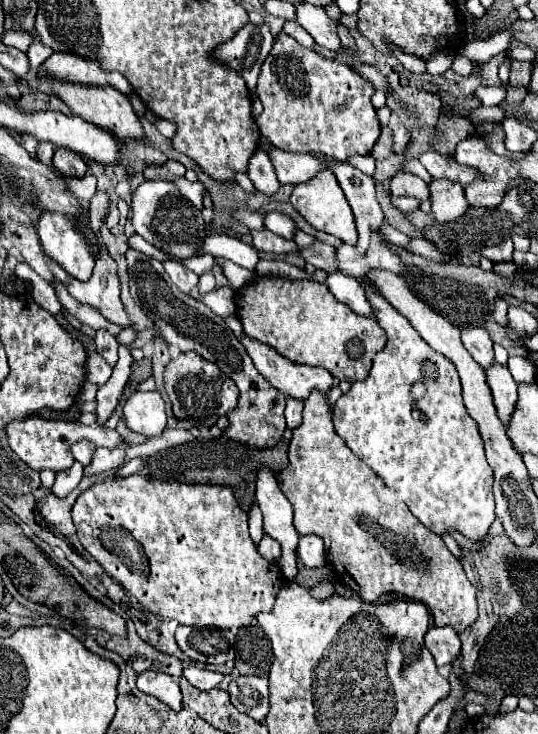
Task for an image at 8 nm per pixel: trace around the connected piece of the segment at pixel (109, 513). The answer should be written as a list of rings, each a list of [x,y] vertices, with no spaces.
[[[114,476],[110,480],[98,482],[92,488],[88,488],[86,492],[82,492],[74,504],[74,512],[72,512],[72,522],[78,530],[78,540],[84,546],[86,552],[90,552],[94,556],[94,560],[112,576],[116,578],[130,596],[134,596],[140,604],[142,610],[152,612],[156,616],[162,616],[166,620],[176,620],[178,624],[186,624],[186,626],[216,626],[216,628],[240,628],[240,626],[248,626],[256,614],[260,612],[270,612],[274,606],[274,600],[282,588],[282,572],[280,566],[276,562],[266,560],[260,552],[258,546],[252,542],[250,534],[248,534],[248,516],[242,510],[238,498],[234,496],[230,486],[218,486],[218,484],[186,484],[186,482],[178,482],[178,480],[156,480],[156,478],[144,478],[144,476]]]

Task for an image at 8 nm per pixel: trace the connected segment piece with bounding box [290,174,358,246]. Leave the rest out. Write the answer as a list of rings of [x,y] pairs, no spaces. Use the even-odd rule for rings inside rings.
[[[318,174],[316,178],[312,178],[312,182],[304,182],[304,184],[294,186],[292,196],[290,196],[290,204],[316,230],[328,232],[328,234],[340,238],[344,244],[356,246],[356,242],[358,242],[358,230],[356,230],[354,214],[352,214],[352,208],[348,206],[348,200],[344,198],[344,192],[340,190],[340,184],[336,182],[336,178],[332,178],[332,174]]]

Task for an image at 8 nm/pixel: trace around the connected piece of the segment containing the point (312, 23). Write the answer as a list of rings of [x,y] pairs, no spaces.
[[[308,2],[296,6],[296,22],[316,40],[316,44],[332,50],[334,54],[342,54],[344,48],[336,34],[336,22],[330,20],[322,8]]]

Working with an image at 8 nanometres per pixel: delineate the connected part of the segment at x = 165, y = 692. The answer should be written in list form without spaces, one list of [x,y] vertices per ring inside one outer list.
[[[146,670],[144,674],[138,674],[136,684],[144,694],[158,698],[160,702],[168,704],[172,710],[178,712],[182,708],[182,694],[180,694],[178,682],[172,676],[168,676],[164,672]]]

